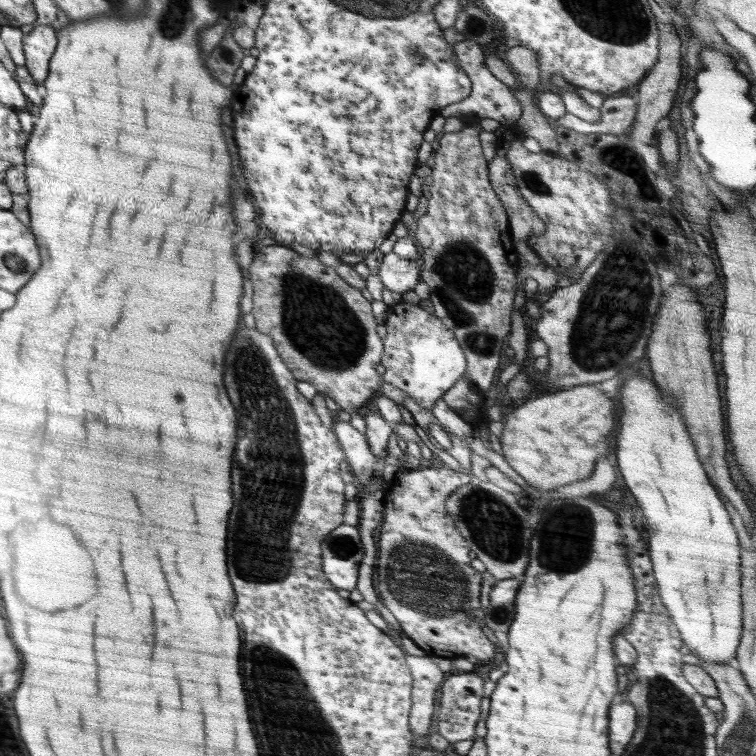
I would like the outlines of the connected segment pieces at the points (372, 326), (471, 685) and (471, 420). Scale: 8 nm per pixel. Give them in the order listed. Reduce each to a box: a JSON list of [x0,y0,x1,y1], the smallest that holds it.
[[250,245,383,411],[438,674,485,743],[442,377,491,429]]

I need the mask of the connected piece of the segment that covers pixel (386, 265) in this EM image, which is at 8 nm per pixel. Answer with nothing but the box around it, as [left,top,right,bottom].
[378,251,420,294]

